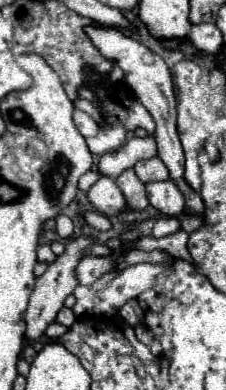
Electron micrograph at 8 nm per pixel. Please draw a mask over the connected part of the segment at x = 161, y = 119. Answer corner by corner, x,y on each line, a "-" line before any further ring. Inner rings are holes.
84,26
84,32
88,34
88,38
92,40
92,44
96,46
96,50
116,62
122,70
124,70
124,78
126,84
130,86
130,90
136,94
136,98
144,104
144,108
152,114
154,122
156,122
156,132
154,132
154,140
158,144
158,158
166,164
170,178
175,181
178,188
185,197
186,214
204,214
204,203
200,195
194,191
182,178
184,174
184,152
182,152
182,144
176,132
176,100
174,100
174,84
172,84
172,74
166,66
166,62
154,54
150,48
146,48
144,44
140,44
134,38
124,36
120,30
116,28
106,28
106,26

